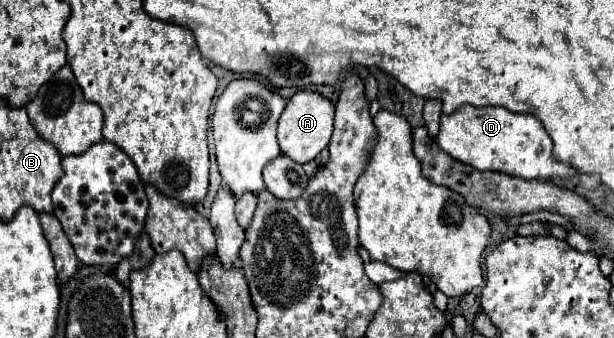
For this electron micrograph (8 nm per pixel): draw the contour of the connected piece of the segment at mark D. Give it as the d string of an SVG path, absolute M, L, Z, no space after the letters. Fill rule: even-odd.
M462 105L462 109L454 111L452 115L442 115L440 119L440 133L436 143L444 153L454 157L456 161L468 163L478 171L500 171L506 175L522 177L522 179L550 179L550 177L572 177L576 171L570 165L560 163L552 157L552 141L544 129L544 125L528 113L512 113L506 107L472 107Z

